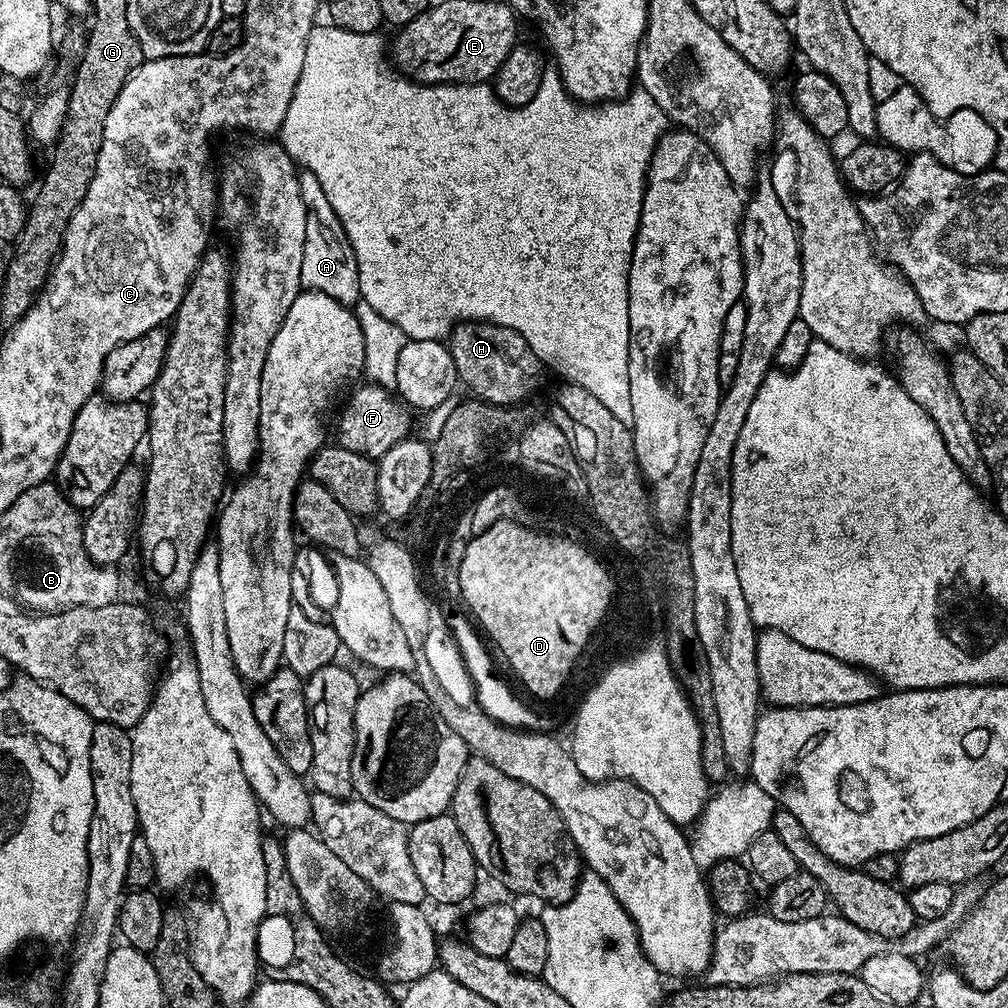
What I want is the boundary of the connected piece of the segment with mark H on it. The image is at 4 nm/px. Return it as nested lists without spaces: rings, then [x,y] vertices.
[[[466,320],[456,325],[451,336],[446,340],[448,353],[452,355],[452,361],[456,367],[456,379],[461,385],[469,388],[473,397],[479,398],[488,404],[509,406],[524,400],[540,384],[540,371],[542,365],[540,359],[530,350],[526,338],[510,328],[503,328],[497,324],[485,324],[478,320]]]

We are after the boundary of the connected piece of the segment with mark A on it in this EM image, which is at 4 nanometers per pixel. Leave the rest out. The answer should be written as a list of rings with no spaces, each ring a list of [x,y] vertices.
[[[301,171],[299,179],[302,201],[308,208],[301,270],[303,287],[309,292],[326,294],[343,304],[355,305],[360,300],[358,262],[354,258],[354,250],[346,238],[342,222],[338,214],[334,214],[334,206],[330,206],[322,186],[318,186],[318,178],[314,178],[314,174]]]

